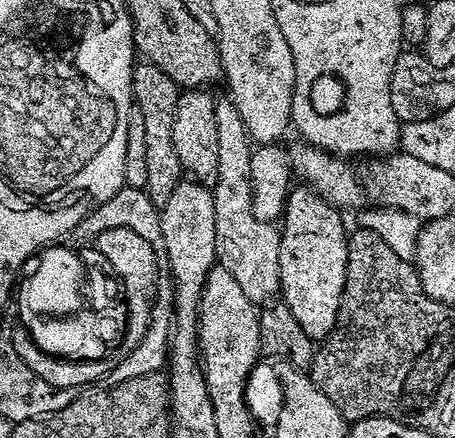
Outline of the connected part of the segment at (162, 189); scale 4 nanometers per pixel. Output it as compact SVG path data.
M137 62L133 65L133 98L143 113L147 145L147 182L144 189L149 193L151 202L162 205L171 198L171 190L183 179L179 157L175 155L175 142L171 142L171 125L175 122L175 106L179 89L177 83L159 66L148 62Z

